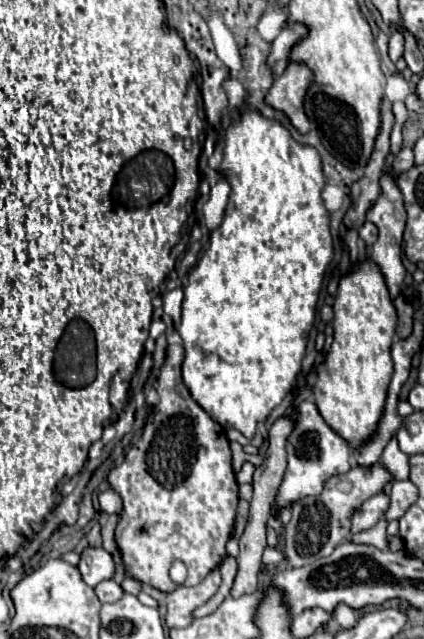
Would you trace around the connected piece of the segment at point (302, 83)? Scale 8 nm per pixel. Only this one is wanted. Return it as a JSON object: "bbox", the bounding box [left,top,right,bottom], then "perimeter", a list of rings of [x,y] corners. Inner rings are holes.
{"bbox":[267,63,313,131],"perimeter":[[[291,63],[283,75],[279,75],[267,93],[267,103],[283,111],[289,121],[301,131],[309,131],[309,119],[303,111],[303,99],[313,83],[313,71],[305,63]]]}

